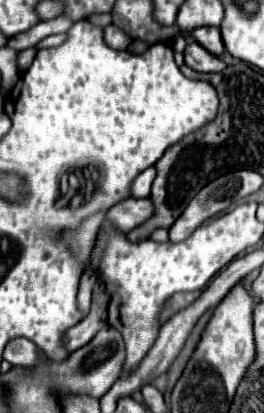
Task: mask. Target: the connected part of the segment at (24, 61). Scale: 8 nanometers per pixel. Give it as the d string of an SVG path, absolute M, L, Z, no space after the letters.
M29 47L29 49L25 49L25 51L21 51L19 53L19 57L17 57L17 69L23 73L29 65L31 65L31 61L33 61L33 57L35 57L35 49L33 47Z

